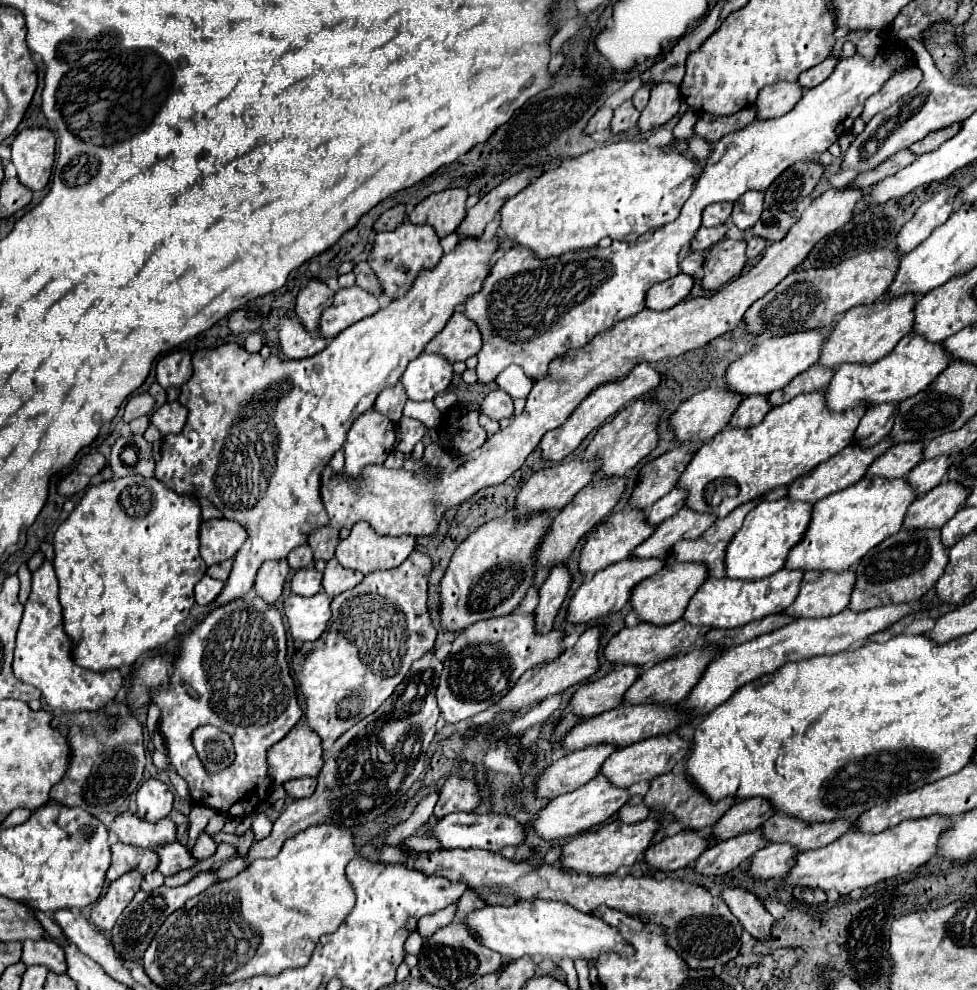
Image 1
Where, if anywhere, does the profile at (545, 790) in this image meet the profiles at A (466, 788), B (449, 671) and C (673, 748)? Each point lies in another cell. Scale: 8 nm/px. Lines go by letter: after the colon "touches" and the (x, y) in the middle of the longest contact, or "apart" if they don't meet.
A: apart
B: apart
C: touches (605, 760)

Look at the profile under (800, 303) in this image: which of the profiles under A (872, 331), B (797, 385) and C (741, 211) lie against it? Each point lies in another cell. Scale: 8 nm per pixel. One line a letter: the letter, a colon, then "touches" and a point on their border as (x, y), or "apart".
A: touches (854, 307)
B: apart
C: apart

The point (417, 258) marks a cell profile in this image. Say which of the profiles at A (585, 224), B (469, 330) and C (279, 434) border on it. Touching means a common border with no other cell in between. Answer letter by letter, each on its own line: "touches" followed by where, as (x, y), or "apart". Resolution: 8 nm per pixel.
A: apart
B: apart
C: touches (417, 277)

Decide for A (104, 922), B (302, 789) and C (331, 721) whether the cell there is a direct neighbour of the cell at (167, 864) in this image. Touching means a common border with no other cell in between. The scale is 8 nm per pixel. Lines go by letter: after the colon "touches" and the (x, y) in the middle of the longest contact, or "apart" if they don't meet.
A: apart
B: apart
C: apart

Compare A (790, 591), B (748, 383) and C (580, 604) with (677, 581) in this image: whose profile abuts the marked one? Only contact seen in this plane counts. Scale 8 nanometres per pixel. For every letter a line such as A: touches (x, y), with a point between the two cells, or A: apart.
A: touches (691, 597)
B: apart
C: touches (641, 581)

